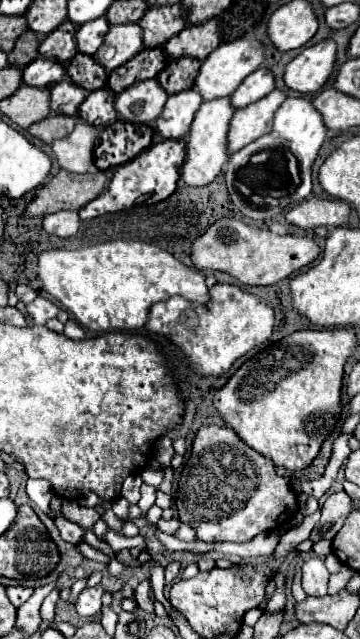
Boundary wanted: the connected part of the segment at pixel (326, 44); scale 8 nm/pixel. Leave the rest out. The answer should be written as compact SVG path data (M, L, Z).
M326 39L318 45L304 49L284 69L284 83L298 93L316 93L334 71L336 43Z

